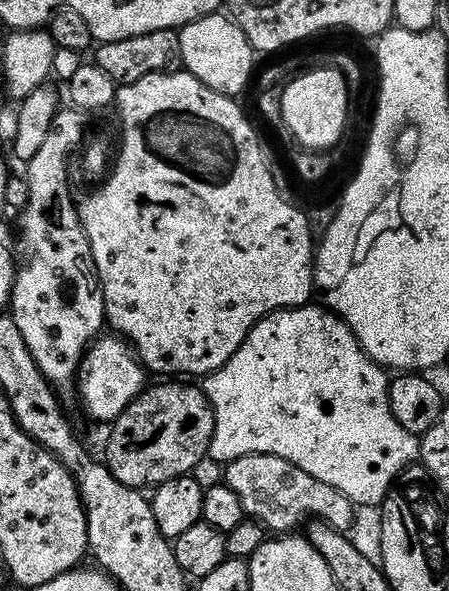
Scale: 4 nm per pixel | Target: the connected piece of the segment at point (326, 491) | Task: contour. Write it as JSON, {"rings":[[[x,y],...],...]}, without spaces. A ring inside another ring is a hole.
{"rings":[[[245,455],[232,459],[224,467],[224,482],[236,497],[240,497],[243,516],[249,517],[270,533],[290,533],[298,523],[298,511],[307,507],[315,511],[332,527],[346,529],[354,519],[355,504],[350,502],[340,489],[332,489],[332,485],[324,485],[324,481],[316,481],[316,477],[308,477],[304,469],[292,465],[292,461],[284,461],[284,457],[275,455]]]}

